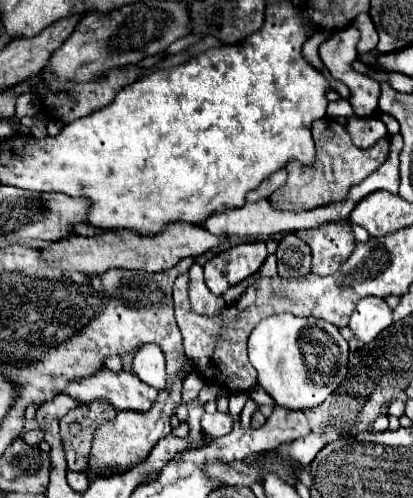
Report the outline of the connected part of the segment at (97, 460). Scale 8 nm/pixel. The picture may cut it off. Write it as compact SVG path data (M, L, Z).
M171 376L167 378L167 388L159 394L157 402L153 404L151 412L139 414L139 412L117 412L117 418L113 420L113 426L109 422L101 424L93 436L91 446L91 460L87 466L89 478L101 478L101 476L113 476L113 474L125 474L133 466L141 464L151 448L165 436L171 434L171 416L175 414L175 406L181 404L181 384L183 376Z

